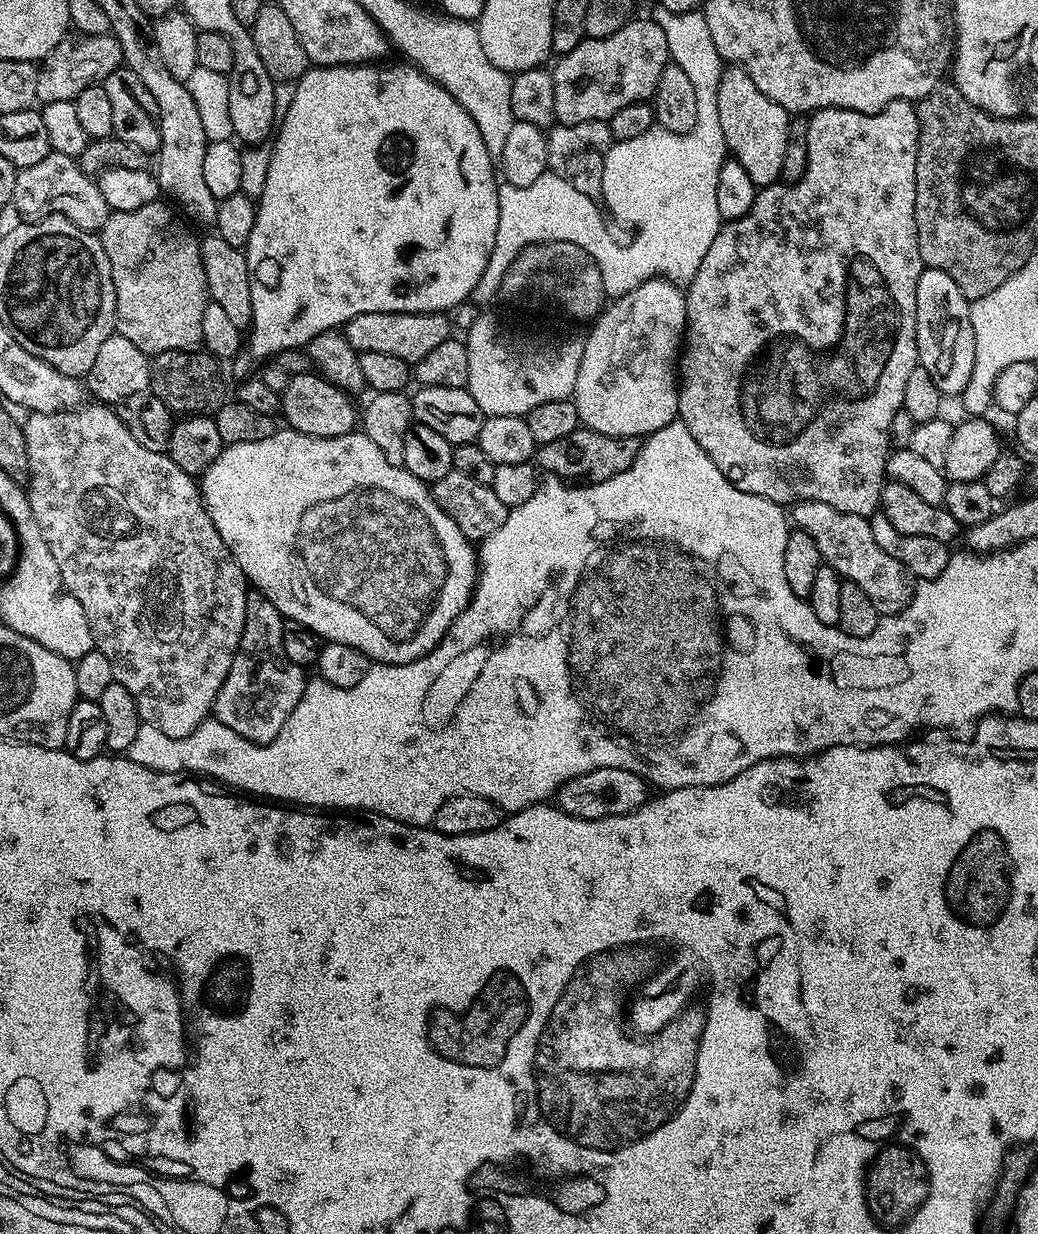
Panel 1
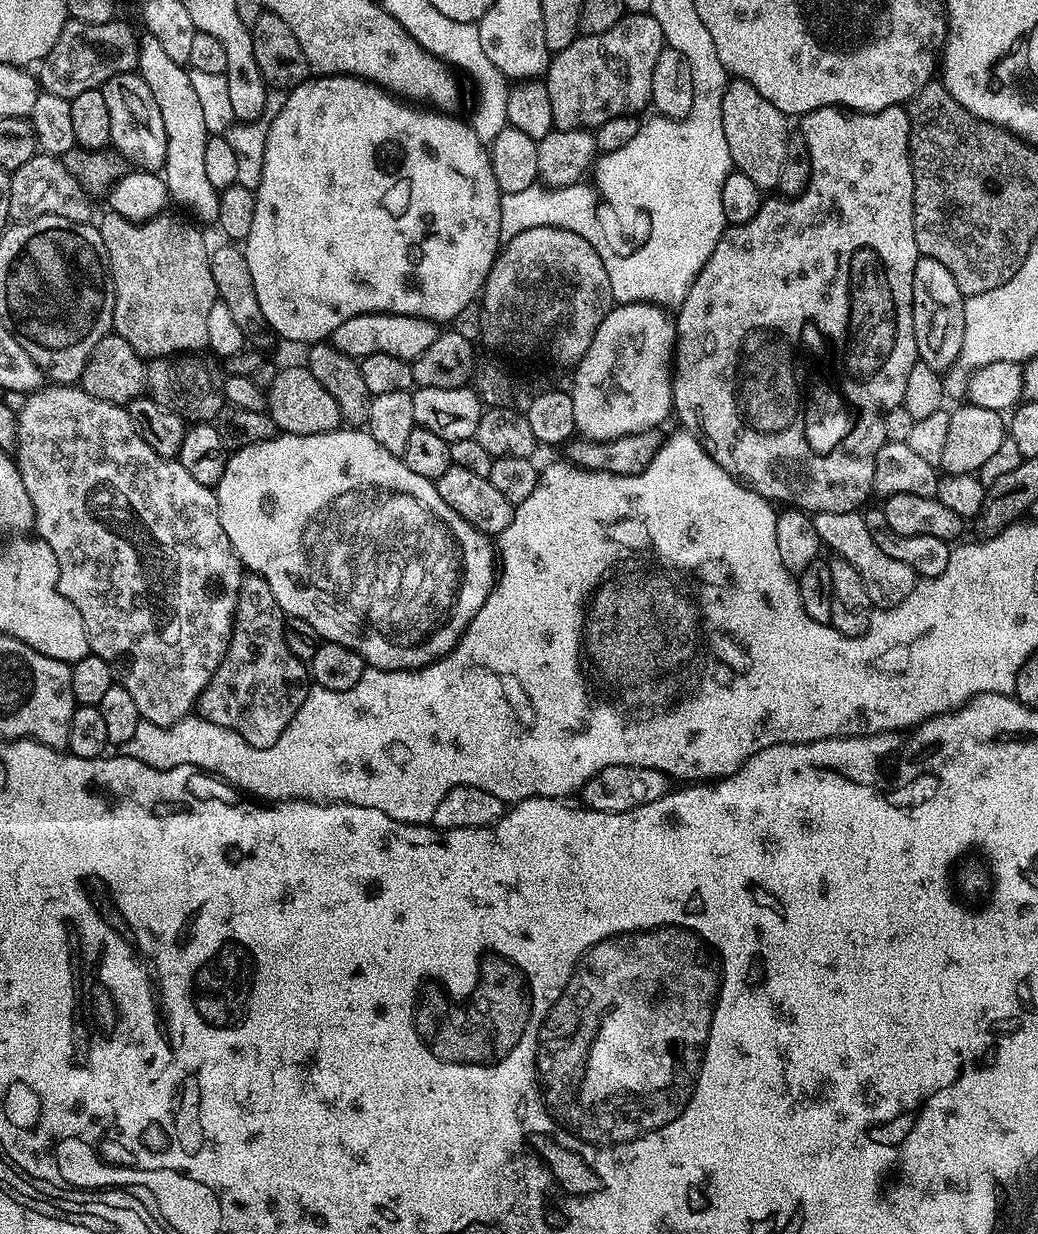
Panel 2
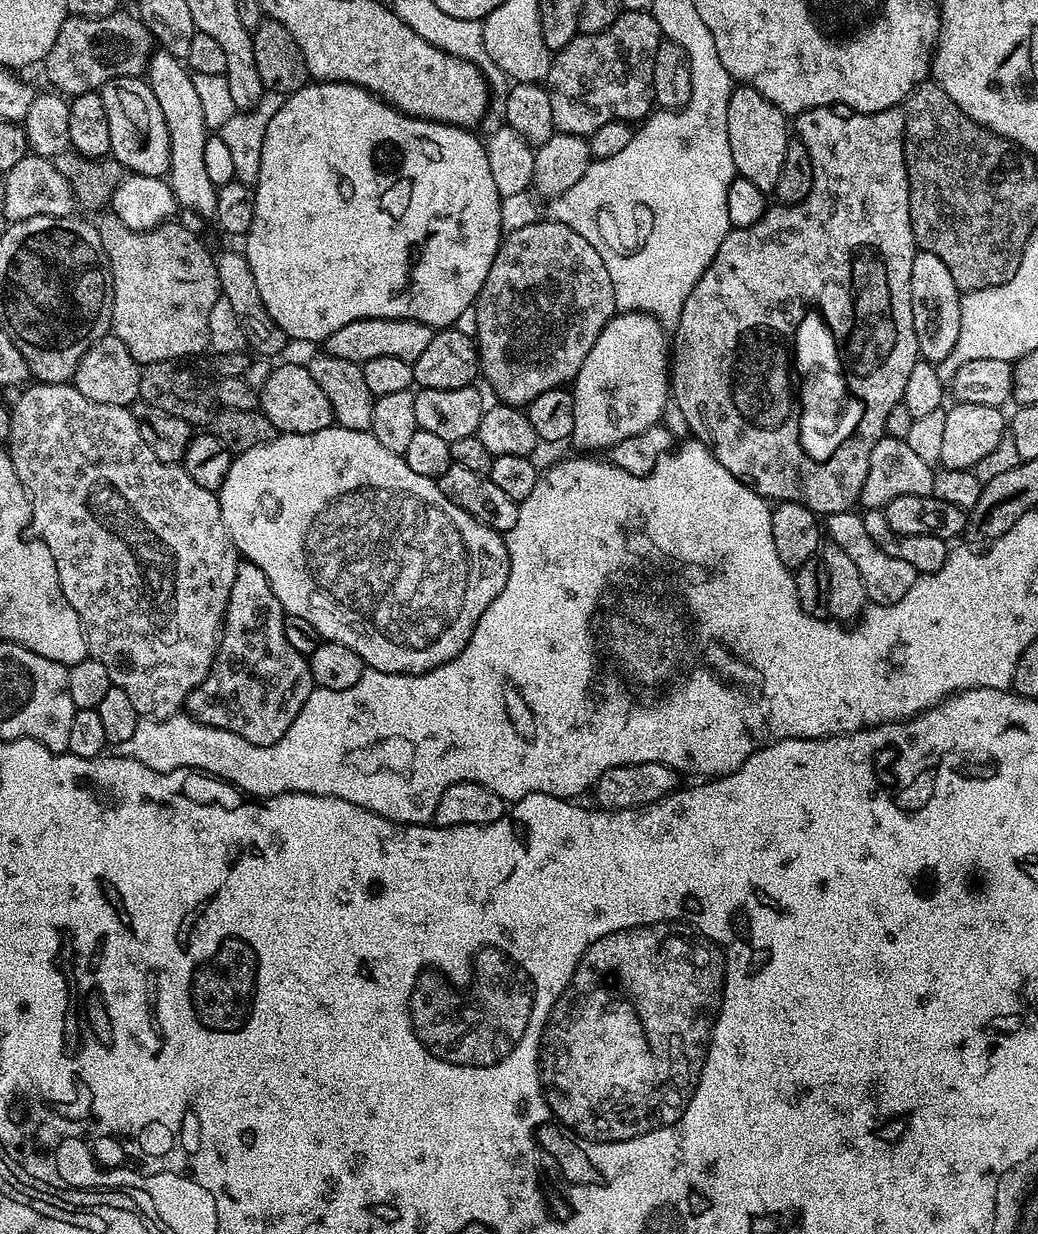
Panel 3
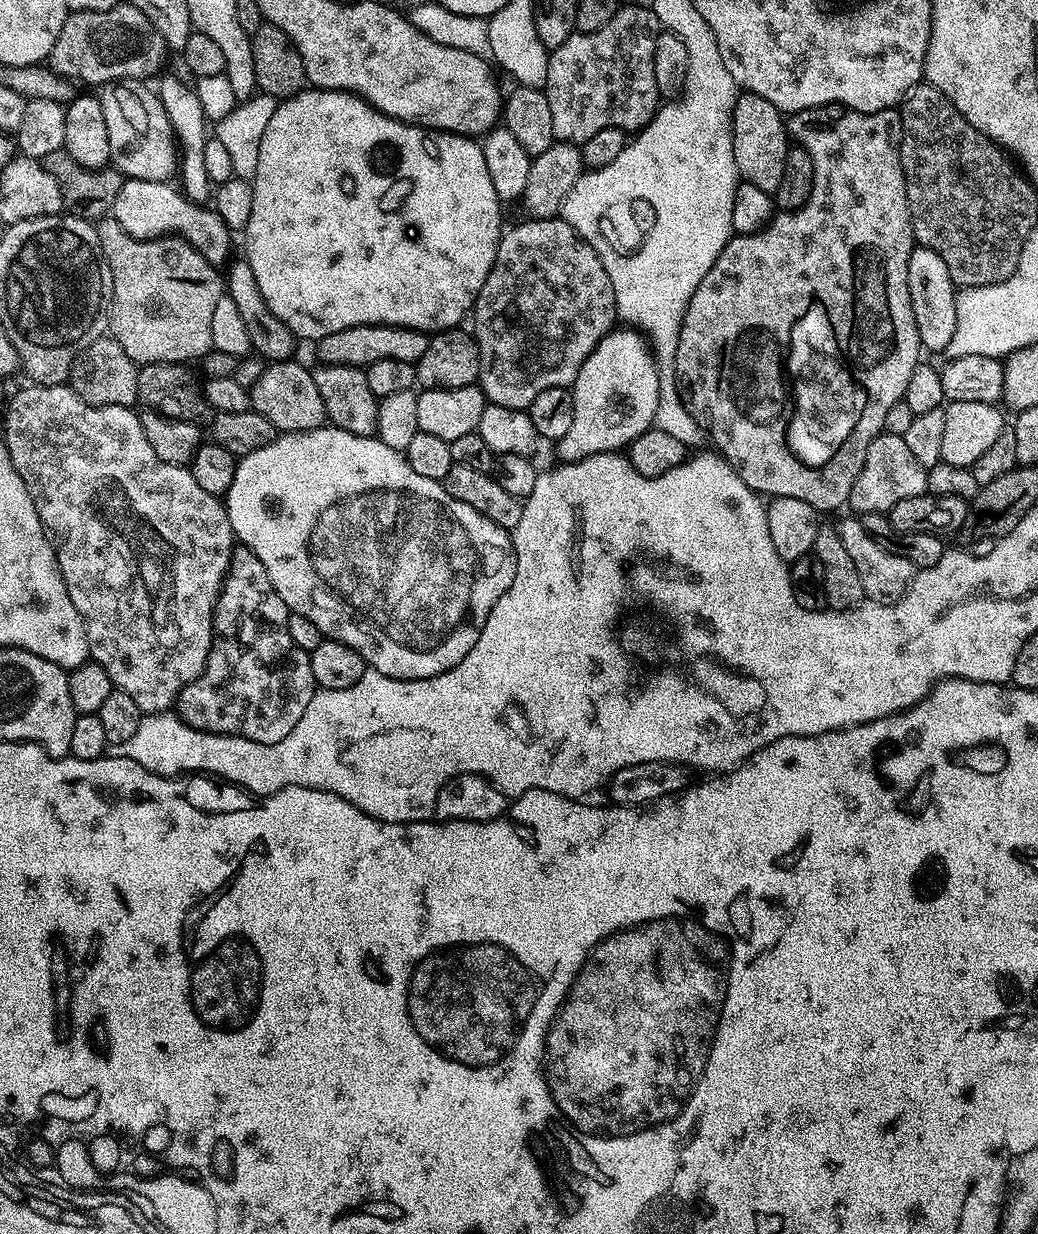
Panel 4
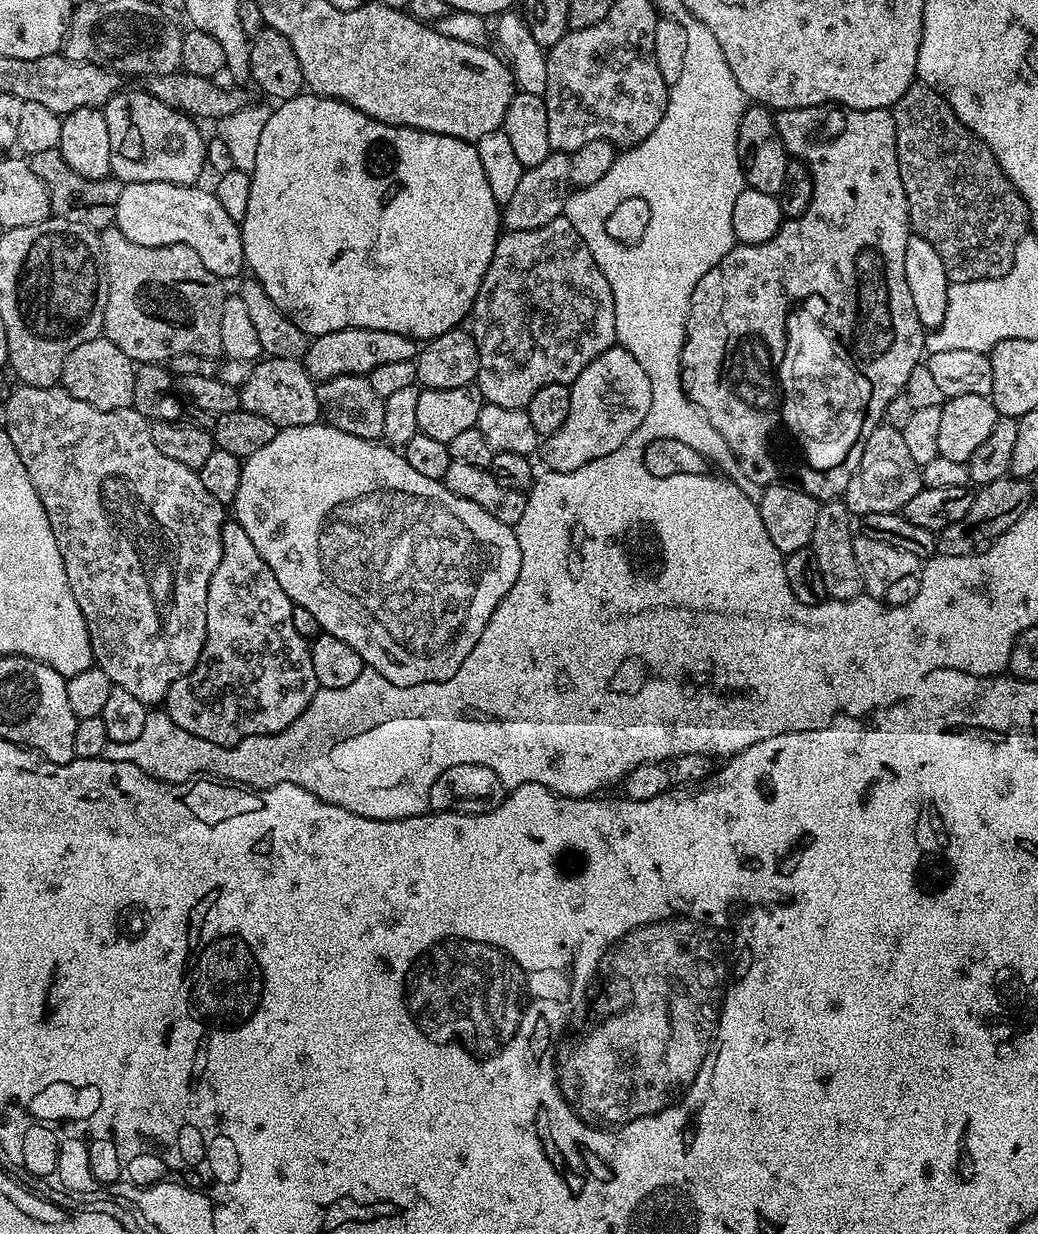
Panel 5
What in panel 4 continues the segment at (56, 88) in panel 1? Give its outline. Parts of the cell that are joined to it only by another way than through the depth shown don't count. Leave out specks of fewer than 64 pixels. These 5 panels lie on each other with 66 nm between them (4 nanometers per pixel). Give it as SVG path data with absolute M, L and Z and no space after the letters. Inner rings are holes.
M118 2L110 10L101 12L69 12L62 30L58 34L58 42L54 42L54 50L50 57L50 66L54 71L68 79L84 84L103 86L117 80L147 81L164 64L164 55L169 55L168 44L158 34L158 30L150 22L150 18L141 8L130 2Z

